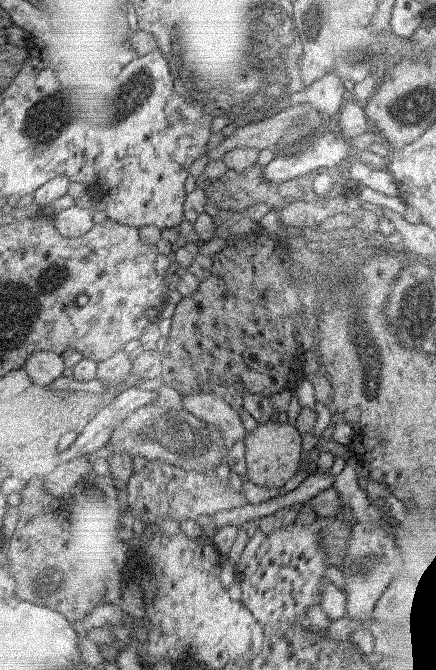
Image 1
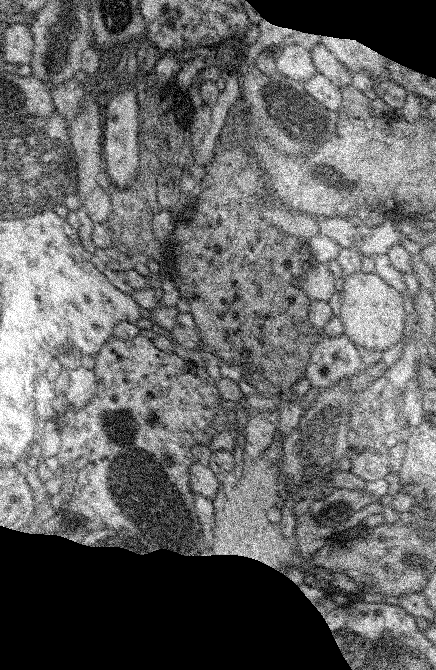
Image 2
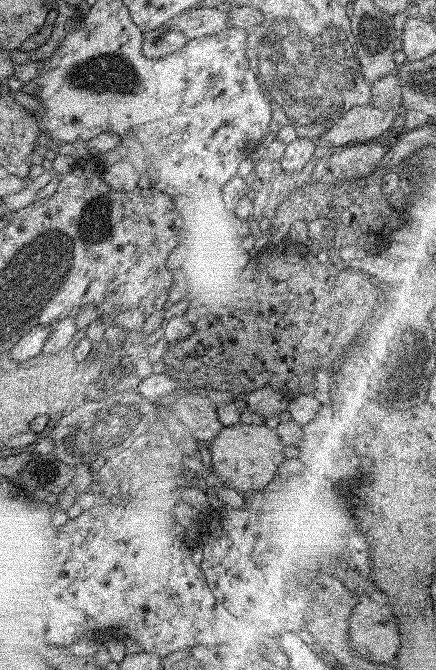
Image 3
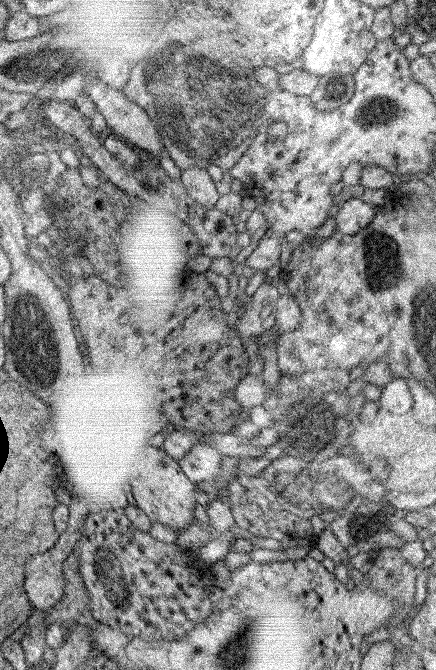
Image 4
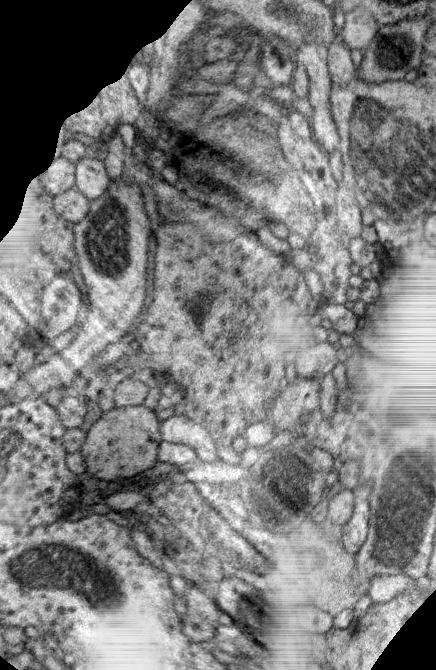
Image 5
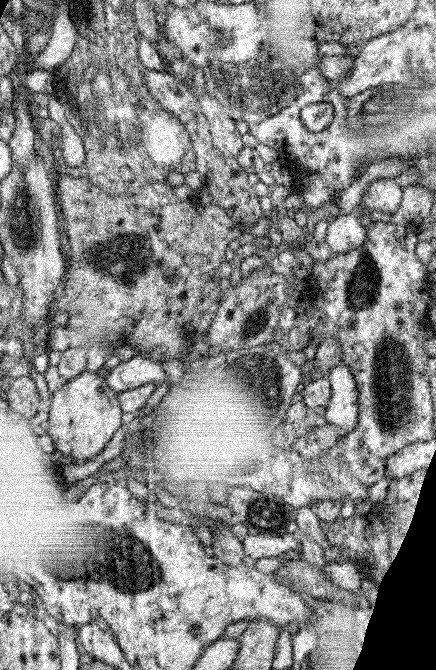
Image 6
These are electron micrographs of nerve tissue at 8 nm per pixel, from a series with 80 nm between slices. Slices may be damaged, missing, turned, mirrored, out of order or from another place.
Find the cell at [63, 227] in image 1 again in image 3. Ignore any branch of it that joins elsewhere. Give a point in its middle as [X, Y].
[123, 177]

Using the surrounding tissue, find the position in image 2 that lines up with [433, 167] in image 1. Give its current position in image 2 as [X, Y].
[172, 14]

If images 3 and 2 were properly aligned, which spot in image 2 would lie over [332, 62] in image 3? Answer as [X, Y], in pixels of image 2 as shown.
[22, 143]

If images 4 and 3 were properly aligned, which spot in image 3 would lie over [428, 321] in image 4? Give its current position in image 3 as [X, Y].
[56, 262]

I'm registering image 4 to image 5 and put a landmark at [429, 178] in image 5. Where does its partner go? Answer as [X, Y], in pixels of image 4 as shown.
[239, 99]

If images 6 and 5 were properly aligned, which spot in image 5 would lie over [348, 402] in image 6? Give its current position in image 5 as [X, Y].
[359, 518]

